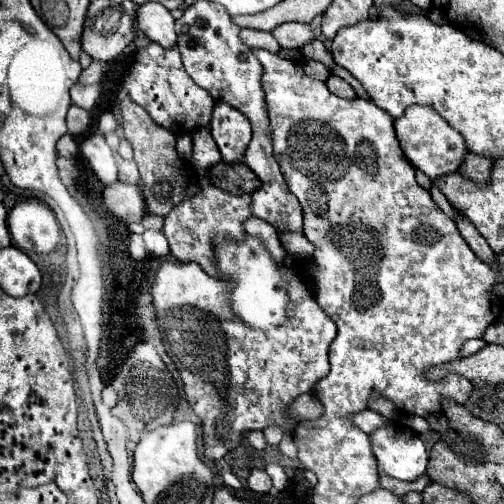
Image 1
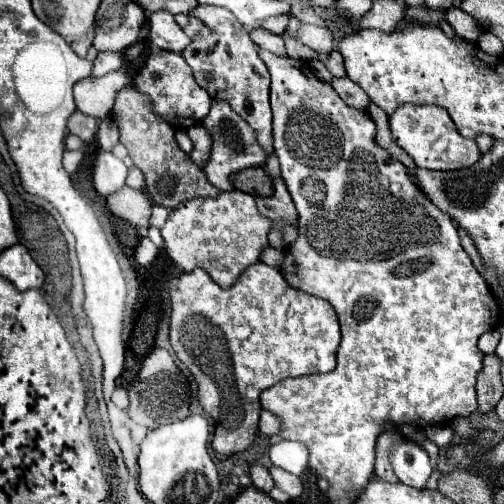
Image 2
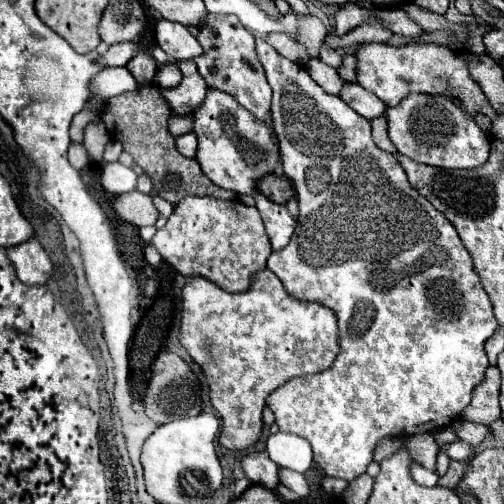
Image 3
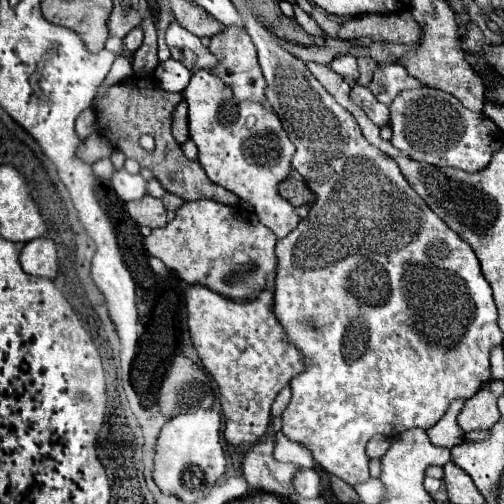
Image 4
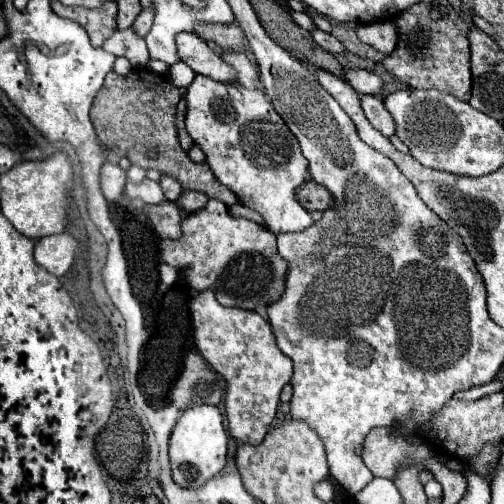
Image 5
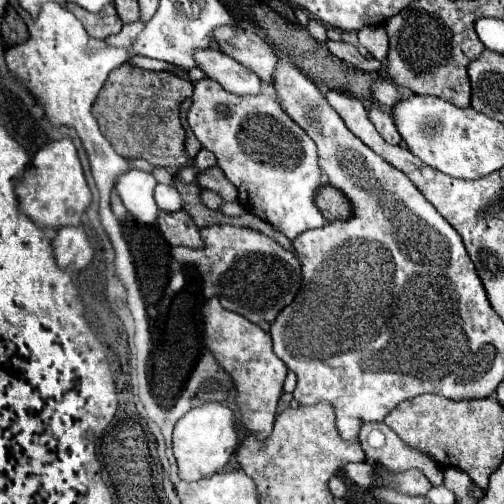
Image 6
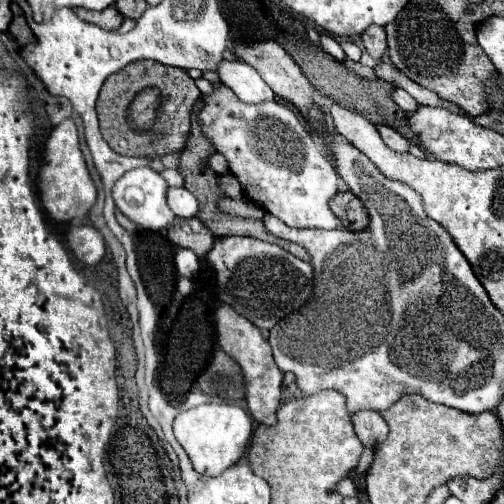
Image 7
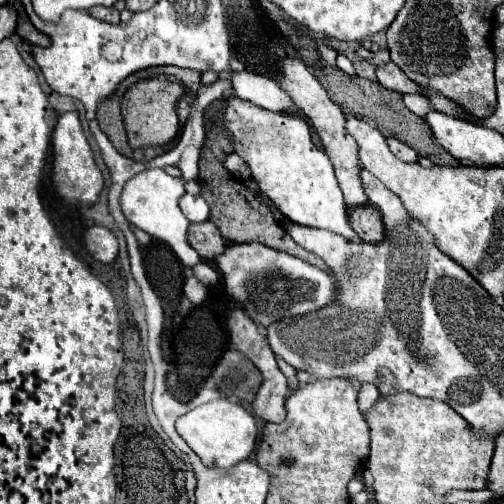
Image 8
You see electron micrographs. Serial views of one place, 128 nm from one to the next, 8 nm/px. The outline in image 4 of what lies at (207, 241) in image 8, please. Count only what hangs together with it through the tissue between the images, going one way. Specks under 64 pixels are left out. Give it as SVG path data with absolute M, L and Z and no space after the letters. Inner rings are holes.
M144 196L142 200L128 202L126 212L140 224L140 226L150 226L150 228L164 228L168 224L166 218L166 208L162 200L154 196Z

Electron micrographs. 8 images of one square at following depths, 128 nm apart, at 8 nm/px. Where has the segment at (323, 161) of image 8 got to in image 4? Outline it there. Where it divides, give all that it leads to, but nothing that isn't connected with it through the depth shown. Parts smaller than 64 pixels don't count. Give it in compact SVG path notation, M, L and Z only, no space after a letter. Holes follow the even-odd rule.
M208 70L192 74L192 80L184 90L184 98L188 102L190 138L198 146L198 162L208 178L234 192L240 200L250 202L260 222L278 238L288 236L298 226L300 216L288 200L280 198L278 184L290 178L296 148L288 140L280 118L262 104L236 100L234 92L224 88L224 82Z

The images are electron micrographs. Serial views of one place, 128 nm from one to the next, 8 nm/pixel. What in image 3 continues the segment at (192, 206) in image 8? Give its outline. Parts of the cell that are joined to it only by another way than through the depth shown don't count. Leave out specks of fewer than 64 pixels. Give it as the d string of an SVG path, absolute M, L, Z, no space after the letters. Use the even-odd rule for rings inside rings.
M110 162L110 164L104 164L102 168L102 186L110 192L110 194L126 194L126 192L132 192L136 190L136 172L132 168L126 168L122 166L120 162Z

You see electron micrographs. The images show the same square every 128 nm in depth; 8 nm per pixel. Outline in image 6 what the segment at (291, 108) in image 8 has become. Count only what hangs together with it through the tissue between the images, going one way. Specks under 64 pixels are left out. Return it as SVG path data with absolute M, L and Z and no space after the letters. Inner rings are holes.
M198 50L194 58L206 76L220 82L228 92L240 96L260 94L260 78L230 56L218 50Z

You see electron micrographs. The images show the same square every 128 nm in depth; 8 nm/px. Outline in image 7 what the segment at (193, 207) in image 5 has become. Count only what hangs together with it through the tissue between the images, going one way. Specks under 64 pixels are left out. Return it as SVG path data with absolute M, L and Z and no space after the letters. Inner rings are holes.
M222 198L220 200L220 208L228 214L234 216L248 216L248 218L264 218L264 210L246 202L246 200L232 200L232 198Z

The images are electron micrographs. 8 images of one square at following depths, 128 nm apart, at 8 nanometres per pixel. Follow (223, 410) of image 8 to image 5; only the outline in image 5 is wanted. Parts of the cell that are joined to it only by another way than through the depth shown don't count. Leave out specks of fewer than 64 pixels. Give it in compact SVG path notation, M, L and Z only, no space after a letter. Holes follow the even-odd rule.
M192 406L176 422L170 436L170 464L172 478L178 486L198 488L212 476L216 476L226 466L228 434L222 424L222 414L218 406Z

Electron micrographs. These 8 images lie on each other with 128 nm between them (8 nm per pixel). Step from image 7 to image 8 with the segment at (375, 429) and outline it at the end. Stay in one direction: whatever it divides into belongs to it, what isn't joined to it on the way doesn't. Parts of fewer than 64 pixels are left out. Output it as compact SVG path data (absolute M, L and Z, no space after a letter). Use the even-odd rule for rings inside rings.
M362 384L360 386L360 394L358 394L358 406L362 412L368 412L372 408L372 404L378 400L380 392L374 384Z

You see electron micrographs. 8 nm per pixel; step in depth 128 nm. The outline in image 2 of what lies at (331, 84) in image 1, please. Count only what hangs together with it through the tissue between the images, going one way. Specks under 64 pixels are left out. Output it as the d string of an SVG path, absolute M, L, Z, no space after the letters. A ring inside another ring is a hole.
M334 78L332 88L338 92L338 96L348 106L358 108L358 110L368 110L368 106L370 106L368 94L364 94L364 90L356 82L352 82L350 78Z

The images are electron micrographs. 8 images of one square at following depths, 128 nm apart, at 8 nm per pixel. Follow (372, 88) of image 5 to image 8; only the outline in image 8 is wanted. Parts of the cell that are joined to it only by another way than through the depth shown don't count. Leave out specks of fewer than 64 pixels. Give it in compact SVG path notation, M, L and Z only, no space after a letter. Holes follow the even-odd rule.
M406 94L404 104L408 106L408 110L412 110L416 116L422 116L422 118L432 110L430 102L422 94Z

